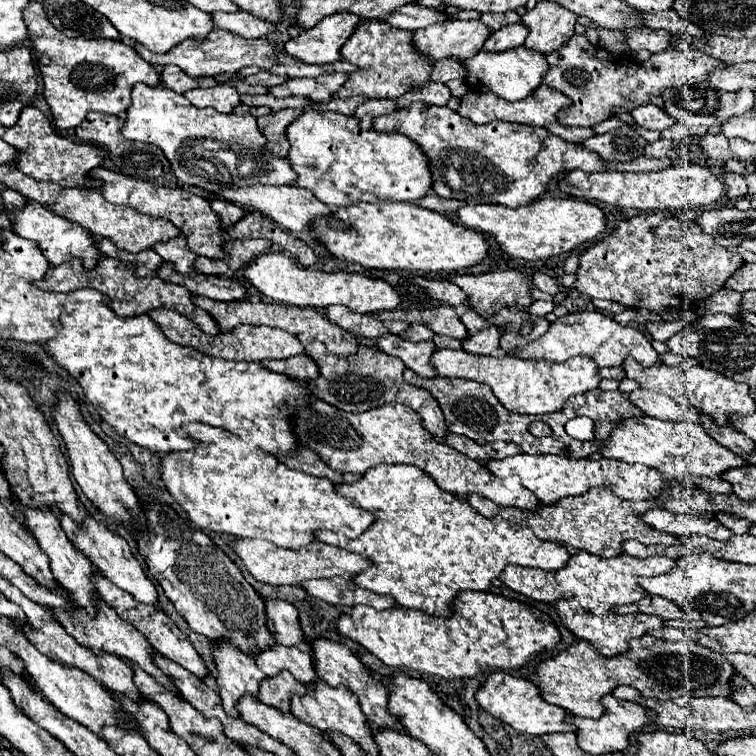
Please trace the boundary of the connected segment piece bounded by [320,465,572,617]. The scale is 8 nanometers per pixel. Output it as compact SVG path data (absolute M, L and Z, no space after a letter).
M380 465L372 471L366 471L366 475L352 483L352 485L338 485L338 495L350 499L354 505L368 509L376 515L376 523L368 527L358 539L348 539L340 533L322 531L320 541L328 545L336 545L346 551L360 553L374 561L374 567L366 569L364 573L356 575L354 583L366 589L372 589L380 595L392 595L398 605L408 609L418 609L432 615L454 615L454 599L458 593L466 589L474 591L490 591L492 581L500 577L500 573L506 569L506 565L520 565L520 567L538 567L544 571L558 571L564 569L568 559L572 557L568 549L554 541L542 541L538 539L530 529L520 527L518 523L510 519L486 519L480 513L476 513L466 499L456 499L454 495L448 495L442 491L434 479L424 473L422 469L414 465Z

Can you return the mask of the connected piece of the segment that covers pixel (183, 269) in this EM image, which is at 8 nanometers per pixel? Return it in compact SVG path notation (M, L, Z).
M178 235L176 239L168 241L168 243L156 243L154 251L166 259L172 261L178 273L190 273L194 271L194 261L196 261L196 253L192 253L188 249L188 243L184 239L184 235Z

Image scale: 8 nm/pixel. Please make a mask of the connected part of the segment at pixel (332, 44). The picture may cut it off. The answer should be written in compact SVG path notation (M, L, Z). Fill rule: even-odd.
M350 11L334 13L328 19L322 19L312 29L306 29L302 35L290 39L284 47L286 53L304 63L336 63L342 61L340 47L350 37L350 27L358 17Z

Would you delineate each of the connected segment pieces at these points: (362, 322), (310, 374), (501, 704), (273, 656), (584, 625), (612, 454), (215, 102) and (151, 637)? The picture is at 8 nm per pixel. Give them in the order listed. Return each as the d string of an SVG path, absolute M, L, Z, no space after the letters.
M332 305L326 309L326 315L332 323L340 325L342 329L350 331L352 335L356 337L372 337L372 339L378 339L386 333L390 333L388 329L388 322L378 321L374 319L372 315L362 315L362 313L356 313L348 307L342 307L342 305Z
M306 353L284 359L284 361L262 361L262 365L270 371L284 373L292 379L316 379L320 375L320 369L318 369L316 361Z
M496 671L486 679L482 689L476 693L476 699L484 711L488 711L496 719L508 723L518 733L526 733L526 735L534 735L534 737L542 737L548 733L568 733L568 731L576 733L576 727L572 723L566 723L566 719L570 717L570 711L548 703L542 697L542 693L536 689L536 685L528 679L520 679L520 677L512 677L504 671Z
M280 643L260 651L254 655L256 665L268 675L276 675L282 669L288 669L300 683L310 685L316 681L316 673L312 671L312 655L308 651L302 651L300 647L284 647Z
M560 601L554 605L562 623L580 639L592 643L598 647L598 651L606 657L610 655L620 655L630 649L630 639L644 637L650 629L662 629L664 619L656 615L646 615L646 613L634 613L634 615L594 615L588 611L582 611L582 607L572 607L568 601Z
M656 417L626 419L622 425L616 427L616 431L612 431L608 443L602 443L600 453L610 459L648 465L652 469L658 469L662 475L676 479L678 483L684 483L684 475L690 475L694 483L702 485L706 491L716 493L720 493L720 485L726 483L722 479L722 473L746 465L742 457L714 441L700 425L662 421Z
M216 85L210 89L198 87L192 91L186 91L184 97L196 107L214 107L216 111L222 111L222 113L232 113L238 105L242 105L240 95L230 85Z
M94 571L94 573L92 573L92 583L94 583L96 591L100 591L100 597L102 597L110 607L114 607L116 613L122 615L122 619L126 619L128 623L132 623L132 625L148 639L148 643L150 643L158 653L162 653L164 657L168 657L168 659L172 659L174 663L182 665L184 669L192 671L192 673L194 673L196 677L200 677L200 679L208 673L204 661L202 661L200 655L194 651L194 647L190 645L190 641L186 639L186 635L176 627L176 623L174 623L160 607L138 603L136 599L132 599L132 595L120 591L116 585L112 585L112 581L108 581L100 571Z

